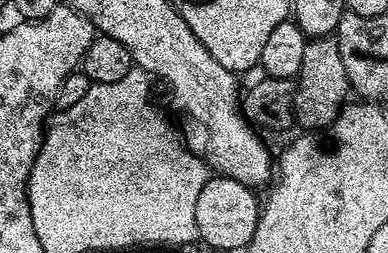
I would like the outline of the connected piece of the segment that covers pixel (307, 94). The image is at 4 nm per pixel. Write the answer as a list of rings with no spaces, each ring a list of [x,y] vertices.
[[[331,37],[308,40],[301,69],[295,78],[294,115],[298,128],[305,131],[321,131],[330,127],[338,118],[350,98],[351,90],[341,61],[338,42]]]

